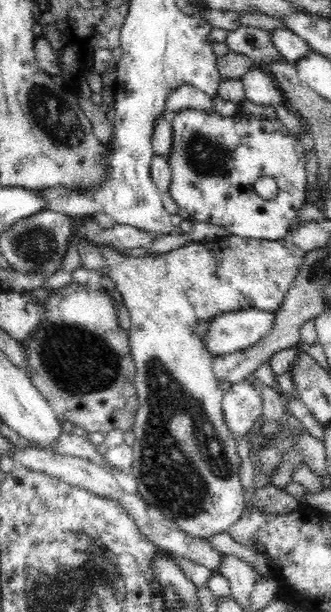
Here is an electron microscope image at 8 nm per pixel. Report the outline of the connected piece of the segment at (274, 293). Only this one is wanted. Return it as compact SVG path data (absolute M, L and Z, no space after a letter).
M230 235L229 238L215 241L194 241L189 244L171 250L166 254L161 254L153 259L151 256L144 258L129 257L129 251L117 251L113 247L106 245L105 247L97 247L97 245L89 245L87 239L82 239L77 250L82 257L82 266L90 270L101 272L102 276L109 277L114 283L115 288L123 296L124 304L128 308L130 314L130 329L128 330L130 352L136 367L134 385L138 398L138 409L134 418L135 440L132 445L133 462L131 474L137 479L138 490L140 496L151 506L159 509L169 520L175 521L179 528L183 529L187 535L207 539L214 534L225 532L235 521L240 519L245 508L245 490L239 479L239 466L242 459L237 455L238 442L233 439L227 423L225 423L225 415L223 415L222 400L223 391L219 388L219 381L213 373L214 357L208 352L204 340L199 337L195 331L197 320L209 321L215 316L226 312L243 310L244 308L255 308L265 312L277 312L281 306L281 302L287 296L287 292L291 289L295 278L299 275L301 266L304 264L305 252L298 248L291 240L286 237L279 240L258 240L251 238L242 238L241 236Z

